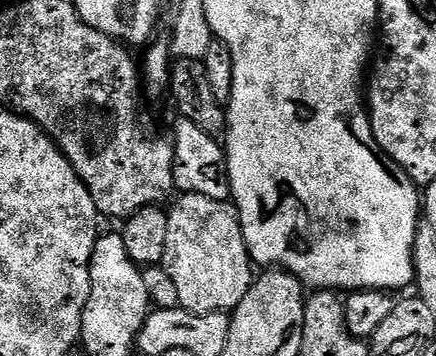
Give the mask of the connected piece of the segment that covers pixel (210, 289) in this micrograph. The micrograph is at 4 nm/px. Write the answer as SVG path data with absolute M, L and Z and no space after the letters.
M193 193L177 196L171 205L162 268L174 279L180 308L198 315L231 314L246 299L254 280L254 262L248 256L240 213L231 200L206 199L206 195Z

